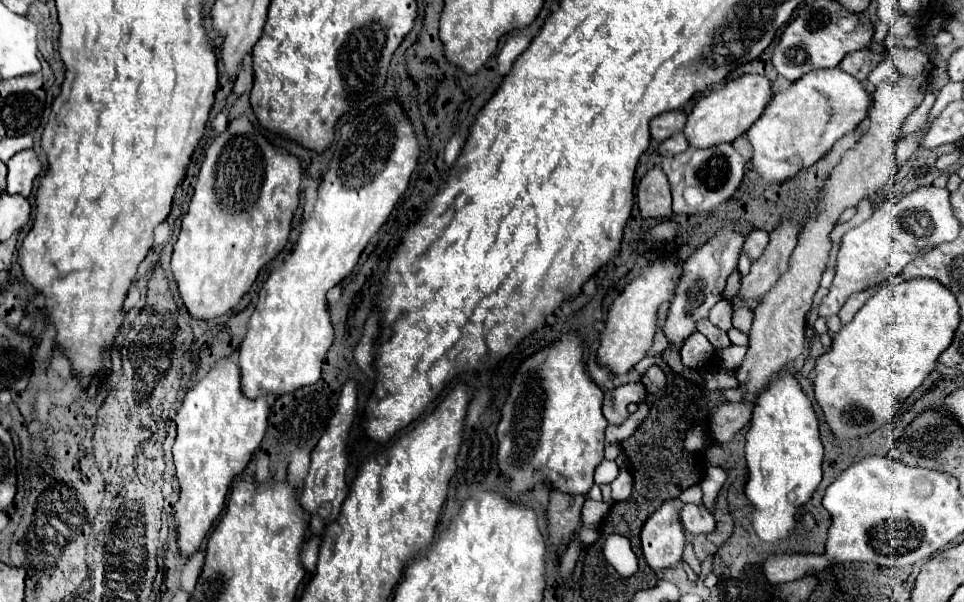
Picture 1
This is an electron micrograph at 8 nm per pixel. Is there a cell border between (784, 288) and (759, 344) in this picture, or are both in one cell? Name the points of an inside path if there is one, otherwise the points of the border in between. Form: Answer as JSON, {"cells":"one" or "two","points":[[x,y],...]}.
{"cells":"one","points":[[757,333]]}

